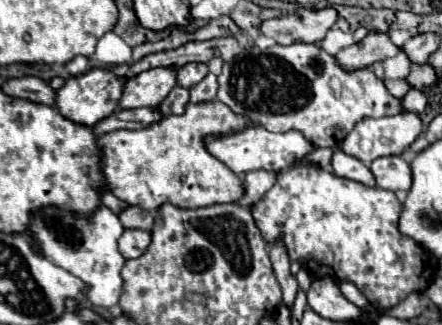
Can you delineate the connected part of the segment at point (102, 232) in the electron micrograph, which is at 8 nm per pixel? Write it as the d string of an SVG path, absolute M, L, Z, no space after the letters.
M45 207L43 211L35 213L35 219L31 221L31 233L39 241L41 253L55 265L85 281L91 287L87 293L91 303L99 307L117 305L121 295L121 269L125 259L117 249L117 239L123 235L123 231L125 229L119 223L119 217L107 207L101 207L91 219L71 215L59 207Z

